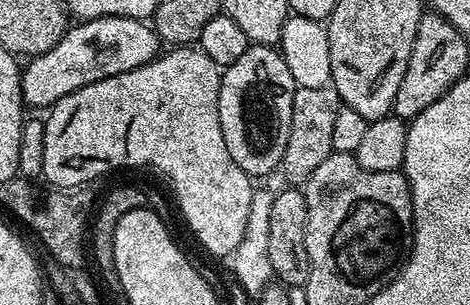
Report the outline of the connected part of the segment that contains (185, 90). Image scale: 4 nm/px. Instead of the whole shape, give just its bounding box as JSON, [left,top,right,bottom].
[42,45,255,257]

